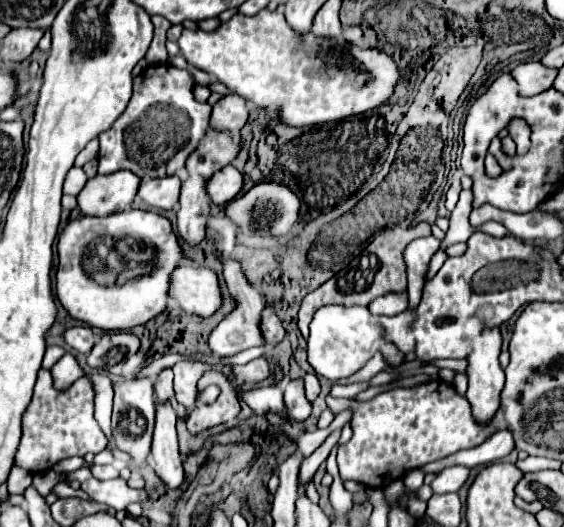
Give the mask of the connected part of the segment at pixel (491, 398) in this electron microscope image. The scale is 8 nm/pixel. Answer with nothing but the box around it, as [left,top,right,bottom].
[466,328,504,424]

